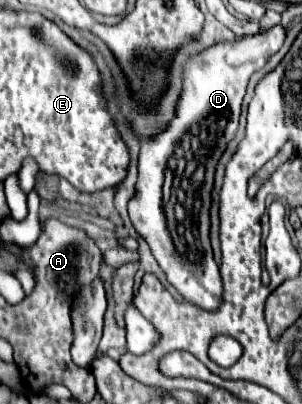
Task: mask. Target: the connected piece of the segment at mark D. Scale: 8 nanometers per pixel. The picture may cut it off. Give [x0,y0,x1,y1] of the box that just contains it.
[128,24,286,310]

